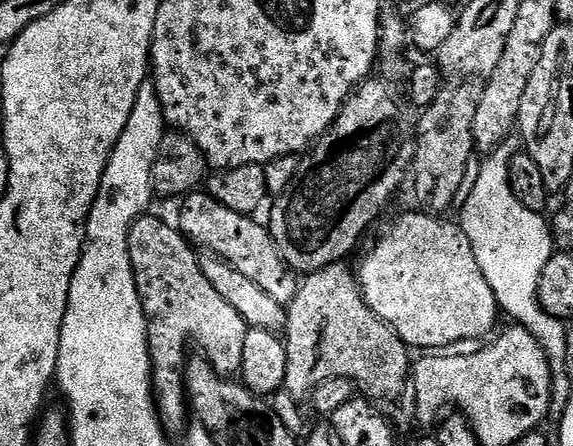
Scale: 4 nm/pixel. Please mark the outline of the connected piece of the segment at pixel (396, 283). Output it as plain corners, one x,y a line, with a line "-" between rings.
428,211
419,212
420,213
408,213
405,217
398,218
397,221
393,223
392,230
365,255
364,262
361,263
360,269
358,268
358,280
366,303
372,308
374,315
386,322
386,324
404,340
404,344
413,350
444,351
447,350
444,349
447,345
456,345
459,341
476,341
479,337
484,336
487,338
489,334
497,328
496,317
498,318
498,306
494,291
490,291
490,283
486,283
486,279
478,267
478,259
474,259
474,251
470,247
470,239
466,239
463,229
460,228
455,220
444,221
448,219
441,219
439,216
433,215

